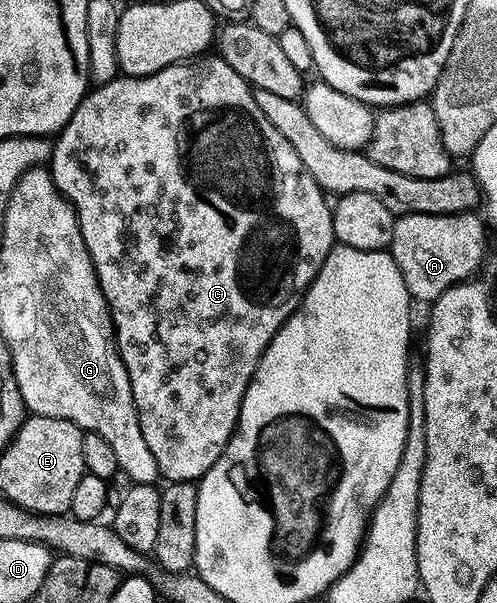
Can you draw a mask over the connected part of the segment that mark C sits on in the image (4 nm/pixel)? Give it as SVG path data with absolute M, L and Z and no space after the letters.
M220 56L209 57L179 62L151 76L118 76L94 85L79 108L75 108L68 124L56 135L51 159L53 182L58 192L73 205L83 232L83 242L87 244L87 252L97 273L99 288L109 305L113 337L117 339L117 351L131 380L133 403L139 416L139 428L143 428L143 440L147 440L147 448L151 448L151 456L155 456L157 473L165 478L166 483L196 483L215 460L219 460L237 426L243 396L263 352L282 324L297 311L305 291L335 245L333 212L326 191L303 168L299 156L295 156L295 148L291 148L291 144L287 144L287 140L283 140L279 131L268 122L267 116L263 116L259 104L255 104L253 87Z

